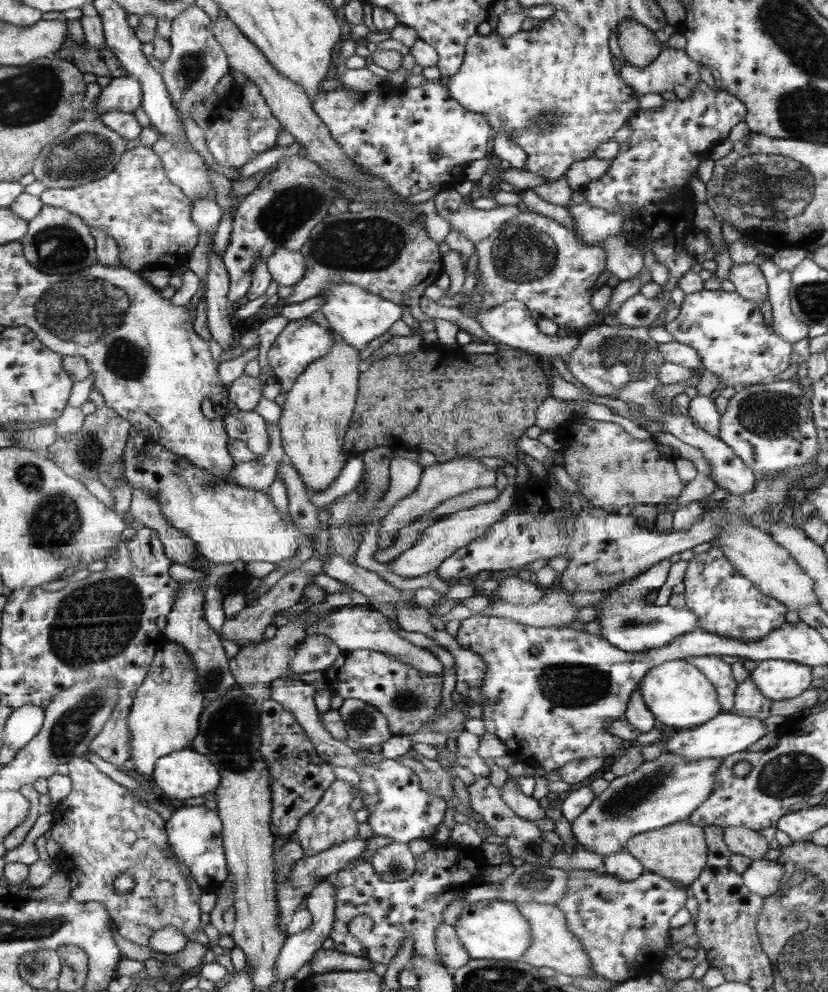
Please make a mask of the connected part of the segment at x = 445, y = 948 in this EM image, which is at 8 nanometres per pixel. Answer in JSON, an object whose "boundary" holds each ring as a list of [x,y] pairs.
{"boundary":[[[443,923],[438,927],[436,934],[437,938],[435,939],[437,940],[438,950],[446,967],[453,971],[469,961],[471,956],[463,947],[454,926]]]}

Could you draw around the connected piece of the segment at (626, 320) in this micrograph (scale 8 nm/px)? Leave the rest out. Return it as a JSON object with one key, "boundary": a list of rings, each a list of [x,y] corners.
{"boundary":[[[638,293],[622,304],[622,308],[616,313],[616,318],[624,326],[647,328],[666,309],[663,300],[650,300]]]}

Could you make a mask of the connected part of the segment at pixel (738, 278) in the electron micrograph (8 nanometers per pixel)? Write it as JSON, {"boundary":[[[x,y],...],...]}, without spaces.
{"boundary":[[[757,262],[748,264],[733,263],[727,279],[734,284],[735,291],[744,300],[752,300],[754,304],[758,304],[758,308],[762,308],[762,304],[768,297],[768,287],[767,280],[758,268]]]}

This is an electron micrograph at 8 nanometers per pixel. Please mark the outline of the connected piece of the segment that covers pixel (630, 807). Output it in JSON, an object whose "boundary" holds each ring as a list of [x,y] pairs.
{"boundary":[[[662,752],[653,760],[644,761],[634,772],[614,778],[609,789],[594,798],[571,824],[573,838],[578,847],[606,857],[627,850],[633,836],[688,821],[714,793],[714,775],[721,768],[721,762],[723,759],[691,759],[671,752]]]}

